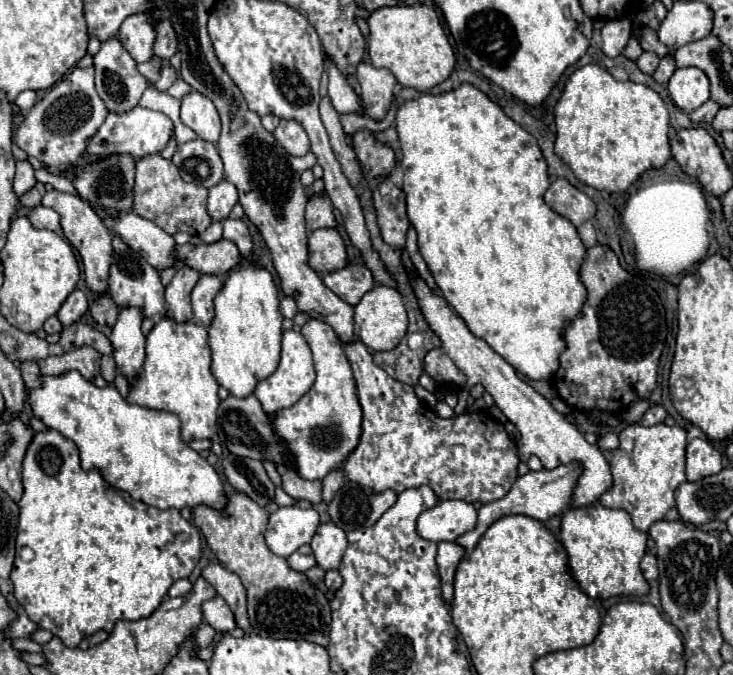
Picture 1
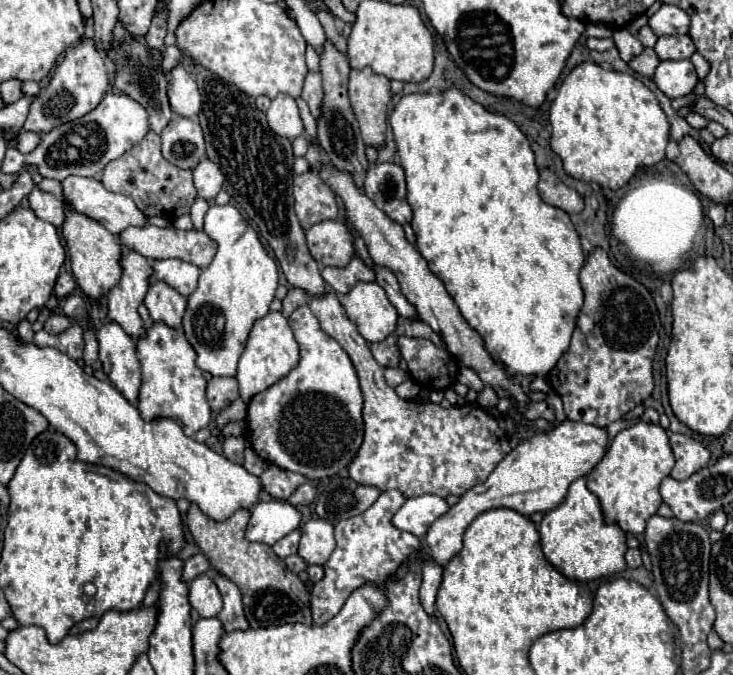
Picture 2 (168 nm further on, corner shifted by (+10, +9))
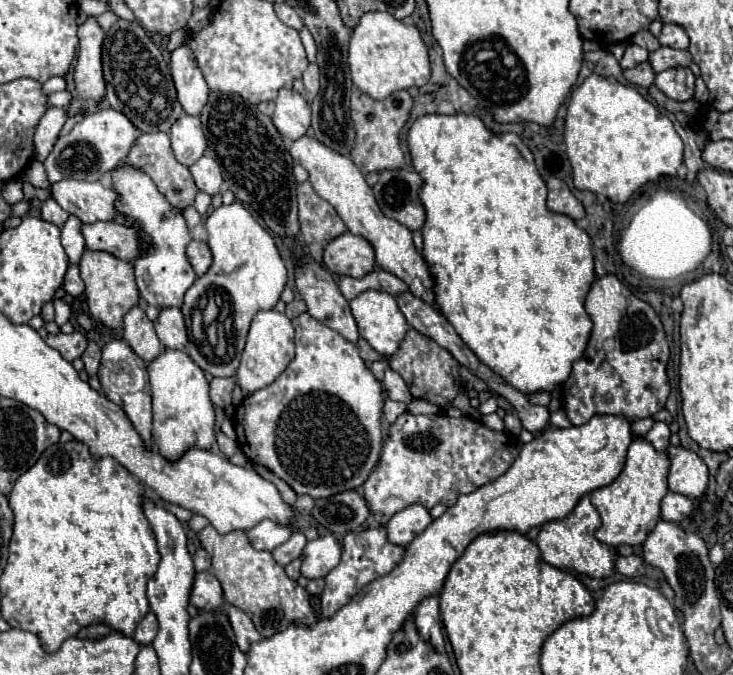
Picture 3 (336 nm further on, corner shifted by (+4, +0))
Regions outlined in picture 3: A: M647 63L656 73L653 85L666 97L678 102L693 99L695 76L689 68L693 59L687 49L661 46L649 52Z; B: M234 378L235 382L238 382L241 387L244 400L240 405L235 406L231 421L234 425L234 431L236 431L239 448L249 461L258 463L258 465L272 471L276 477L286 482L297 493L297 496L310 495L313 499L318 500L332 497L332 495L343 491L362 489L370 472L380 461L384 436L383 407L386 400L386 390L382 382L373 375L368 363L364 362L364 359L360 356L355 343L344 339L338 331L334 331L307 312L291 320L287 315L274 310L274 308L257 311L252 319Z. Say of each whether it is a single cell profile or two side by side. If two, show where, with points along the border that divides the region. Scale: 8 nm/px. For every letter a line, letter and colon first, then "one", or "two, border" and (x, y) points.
A: two, border (688, 67), (673, 66), (665, 68), (656, 74)
B: two, border (291, 320), (290, 322), (294, 329), (294, 354), (288, 364), (271, 382), (244, 396)

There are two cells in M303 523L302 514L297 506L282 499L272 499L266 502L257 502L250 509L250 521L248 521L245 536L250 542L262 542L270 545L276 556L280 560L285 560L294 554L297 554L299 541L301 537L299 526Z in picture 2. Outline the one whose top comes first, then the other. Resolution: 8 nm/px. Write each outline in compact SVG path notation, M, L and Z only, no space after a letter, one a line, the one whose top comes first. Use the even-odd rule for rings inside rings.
M282 499L257 502L250 509L245 536L250 542L262 542L272 547L278 540L299 529L301 523L300 510L290 502Z
M296 529L290 532L288 536L282 538L282 540L278 540L278 542L272 546L276 556L284 561L286 558L289 558L289 556L297 554L300 537L300 529Z

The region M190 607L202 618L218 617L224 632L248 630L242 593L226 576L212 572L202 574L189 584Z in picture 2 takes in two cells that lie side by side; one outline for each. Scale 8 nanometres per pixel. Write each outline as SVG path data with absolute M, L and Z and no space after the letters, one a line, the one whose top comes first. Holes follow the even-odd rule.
M212 572L192 580L188 598L190 607L202 618L215 618L223 608L222 595L212 580Z
M220 573L212 574L212 580L222 595L223 608L217 617L222 623L223 631L248 630L249 625L245 618L242 593L238 586Z

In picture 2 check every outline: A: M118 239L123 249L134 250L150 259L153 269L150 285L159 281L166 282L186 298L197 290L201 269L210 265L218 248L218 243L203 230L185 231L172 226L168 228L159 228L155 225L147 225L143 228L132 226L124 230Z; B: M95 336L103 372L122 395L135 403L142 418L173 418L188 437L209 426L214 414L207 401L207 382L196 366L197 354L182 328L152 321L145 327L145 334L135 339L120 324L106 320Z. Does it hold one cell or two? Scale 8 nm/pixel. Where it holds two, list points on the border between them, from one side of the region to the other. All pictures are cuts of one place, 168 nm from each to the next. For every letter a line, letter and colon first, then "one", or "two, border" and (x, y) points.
A: two, border (151, 261), (153, 259), (176, 258), (189, 261), (200, 269)
B: two, border (135, 339), (136, 355), (140, 367), (140, 385), (135, 402)

